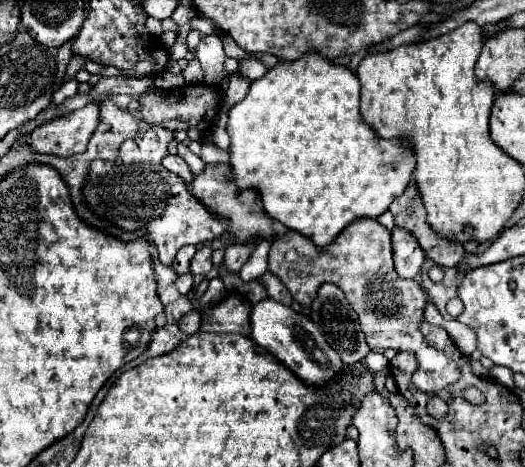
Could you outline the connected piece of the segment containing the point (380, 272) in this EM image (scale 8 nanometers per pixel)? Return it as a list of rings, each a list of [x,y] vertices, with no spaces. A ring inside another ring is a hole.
[[[358,219],[354,223],[350,223],[332,243],[330,247],[318,249],[308,237],[296,233],[296,231],[288,231],[284,237],[278,237],[272,243],[270,249],[270,257],[268,257],[268,265],[270,271],[288,287],[290,295],[294,297],[294,301],[298,301],[302,307],[310,307],[312,301],[318,295],[320,285],[324,283],[332,283],[336,287],[340,287],[348,299],[348,303],[352,305],[352,309],[358,315],[358,321],[362,325],[362,331],[366,335],[366,343],[372,351],[384,353],[386,349],[394,349],[394,351],[414,351],[420,359],[420,369],[414,375],[414,383],[426,391],[426,393],[438,393],[444,387],[448,387],[450,383],[458,381],[460,371],[458,365],[442,351],[430,347],[420,331],[420,323],[424,321],[424,307],[428,303],[428,295],[426,291],[422,291],[422,287],[416,281],[410,279],[402,279],[398,277],[398,273],[394,271],[394,263],[392,263],[392,247],[390,247],[390,231],[386,227],[382,227],[376,219]],[[294,249],[298,253],[298,261],[296,263],[288,263],[286,261],[286,251]]]

